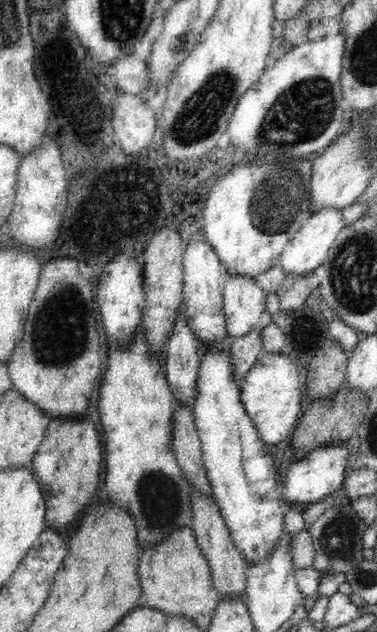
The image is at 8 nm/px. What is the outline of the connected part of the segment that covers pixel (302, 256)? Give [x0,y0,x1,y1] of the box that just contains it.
[278,209,343,275]

